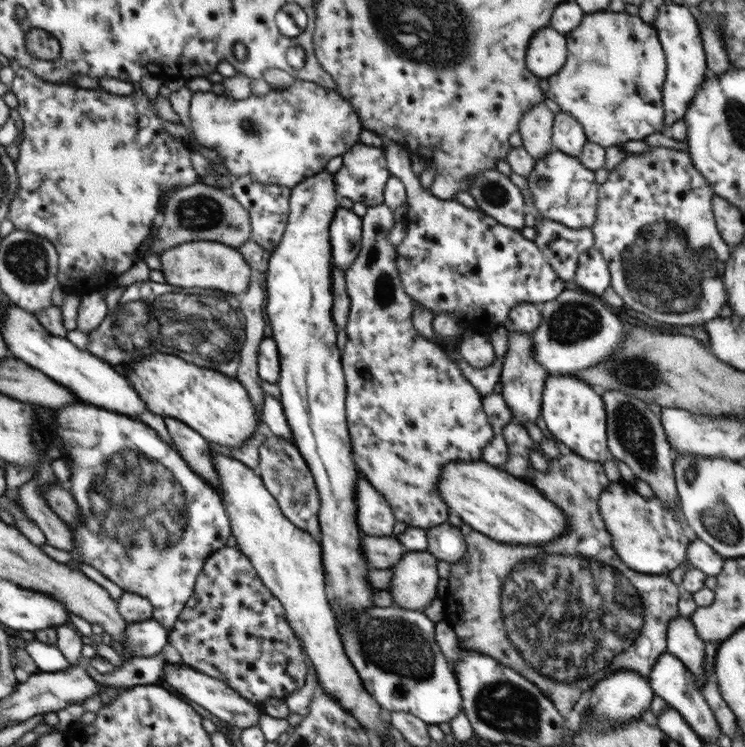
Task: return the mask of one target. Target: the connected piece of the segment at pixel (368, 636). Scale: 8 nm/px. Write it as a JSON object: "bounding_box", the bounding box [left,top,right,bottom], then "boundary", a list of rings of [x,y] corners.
{"bounding_box":[330,600,463,726],"boundary":[[[336,600],[330,604],[335,612],[337,628],[346,656],[359,674],[364,688],[381,705],[385,713],[410,713],[427,726],[452,723],[452,720],[458,717],[463,710],[461,690],[456,675],[436,642],[436,624],[427,617],[426,612],[396,606],[377,607],[373,605],[359,612],[355,618],[351,618],[351,614],[343,614]]]}

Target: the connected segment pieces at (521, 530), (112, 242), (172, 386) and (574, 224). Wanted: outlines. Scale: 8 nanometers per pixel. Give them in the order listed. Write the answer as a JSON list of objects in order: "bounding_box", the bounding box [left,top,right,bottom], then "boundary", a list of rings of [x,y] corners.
[{"bounding_box":[437,460,569,546],"boundary":[[[482,460],[445,464],[441,468],[441,478],[437,488],[442,500],[450,509],[449,513],[458,514],[464,524],[470,525],[475,531],[499,543],[540,546],[544,543],[552,543],[569,531],[567,518],[561,507],[548,500],[537,488],[534,488],[534,485],[528,484],[523,478],[516,477],[503,468],[495,467]]]},{"bounding_box":[10,66,198,295],"boundary":[[[23,66],[15,71],[15,78],[11,83],[11,91],[17,96],[18,106],[15,109],[17,116],[23,120],[23,131],[20,133],[19,157],[17,158],[17,169],[21,175],[21,190],[17,191],[16,198],[13,199],[10,207],[10,222],[14,224],[15,230],[37,233],[40,237],[53,242],[62,251],[61,255],[61,283],[67,294],[89,295],[98,288],[105,288],[115,283],[116,279],[128,272],[135,263],[136,252],[142,243],[152,234],[154,229],[154,218],[158,216],[160,198],[165,192],[179,186],[184,188],[198,182],[198,174],[194,171],[190,162],[192,152],[190,145],[178,138],[170,136],[163,129],[154,107],[151,106],[149,98],[141,89],[134,91],[128,96],[118,96],[117,94],[104,91],[99,88],[82,88],[72,83],[54,84],[42,80],[40,76],[30,68]]]},{"bounding_box":[121,351,261,448],"boundary":[[[158,351],[140,360],[132,360],[121,370],[150,412],[181,420],[212,445],[238,448],[255,432],[261,432],[253,400],[237,378]]]},{"bounding_box":[526,148,599,230],"boundary":[[[554,148],[535,159],[535,167],[526,178],[536,213],[574,230],[592,228],[597,215],[599,184],[594,179],[594,171],[588,170],[576,157]]]}]

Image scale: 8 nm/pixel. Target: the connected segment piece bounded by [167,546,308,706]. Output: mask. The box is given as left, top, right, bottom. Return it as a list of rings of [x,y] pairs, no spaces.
[[[237,547],[218,549],[205,560],[198,574],[194,594],[168,632],[170,643],[183,658],[183,664],[222,680],[246,700],[262,706],[269,698],[288,698],[304,686],[308,666],[299,638],[288,622],[282,603],[264,586],[247,556]]]

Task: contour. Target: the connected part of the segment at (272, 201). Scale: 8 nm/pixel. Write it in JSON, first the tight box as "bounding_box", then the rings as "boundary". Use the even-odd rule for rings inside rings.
{"bounding_box":[230,176,291,251],"boundary":[[[238,176],[231,184],[230,194],[248,211],[251,220],[249,245],[274,251],[287,228],[291,188],[276,184],[262,184],[249,176]]]}

